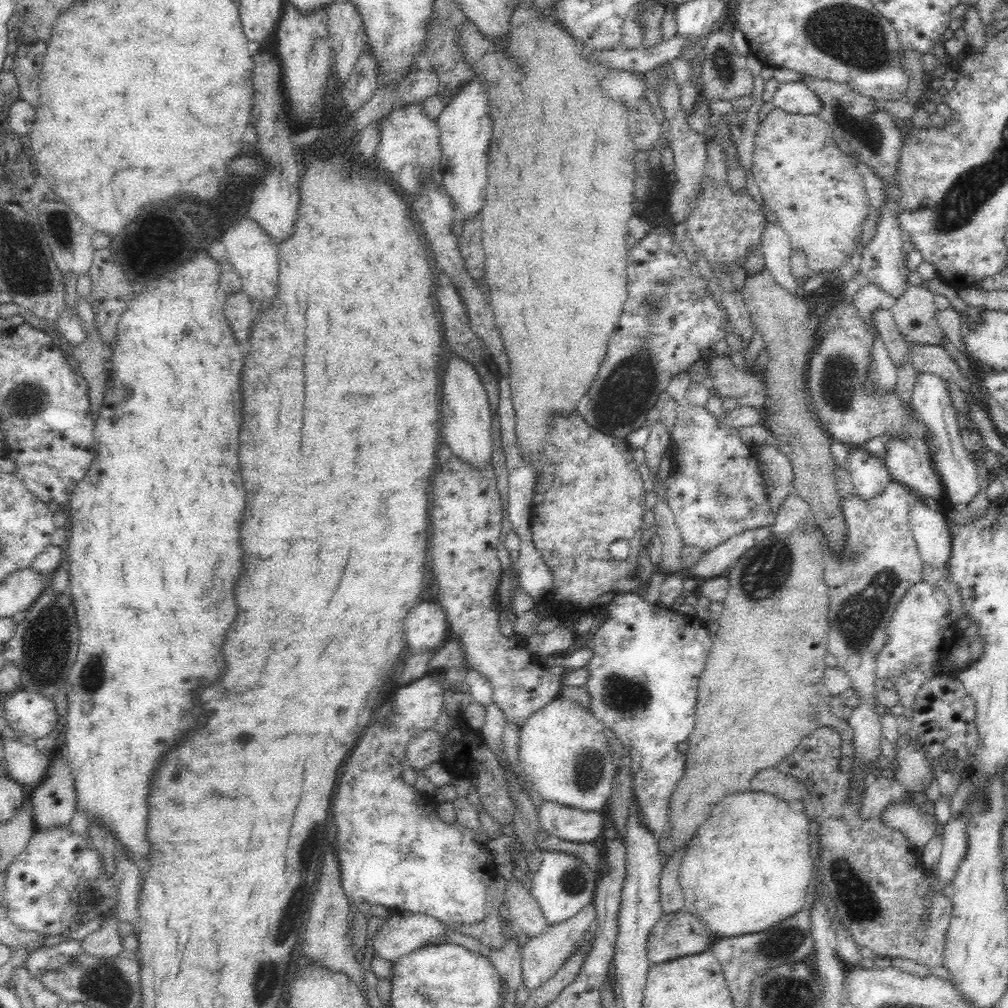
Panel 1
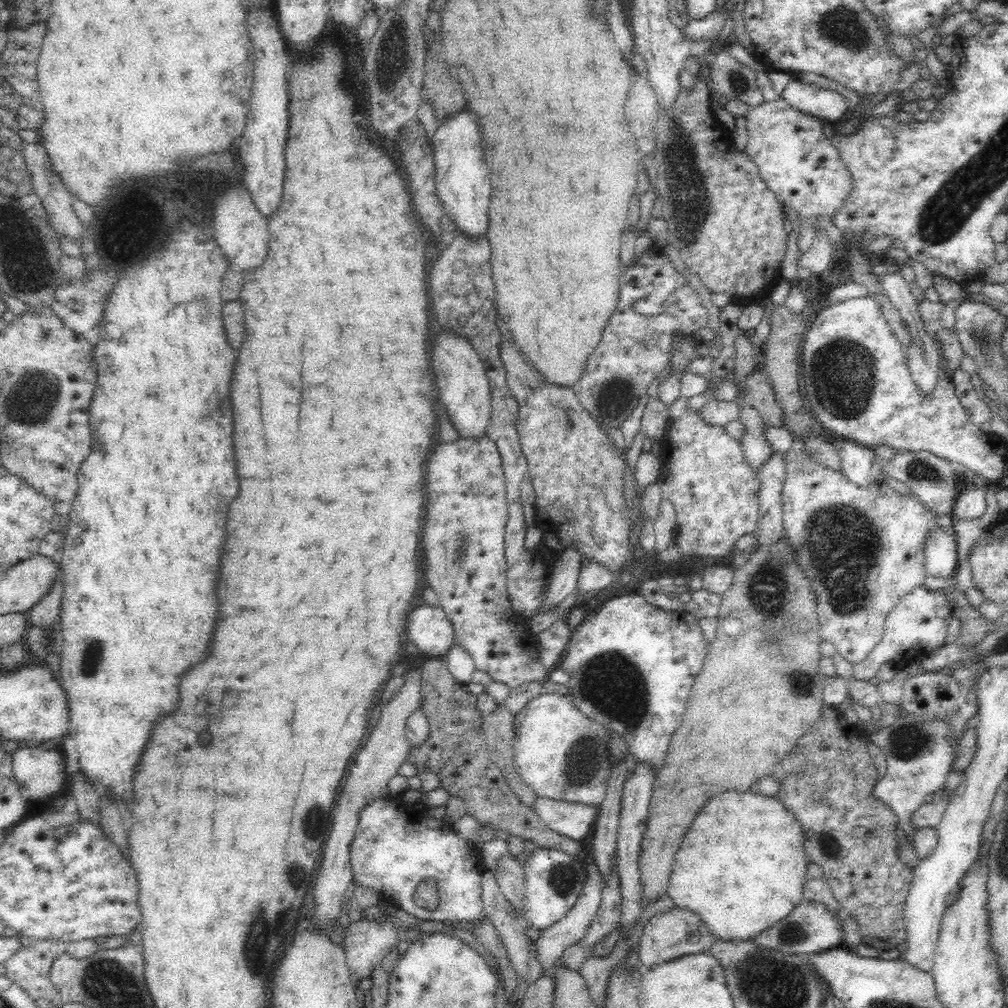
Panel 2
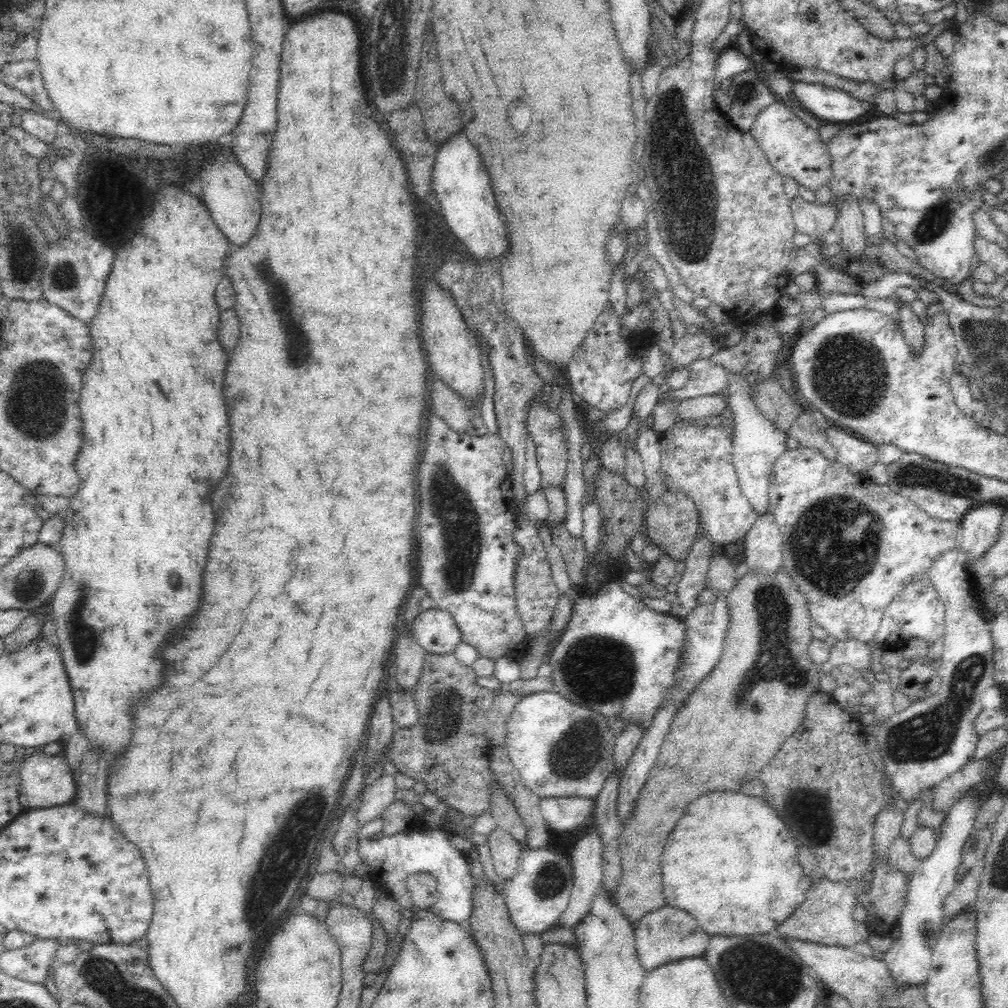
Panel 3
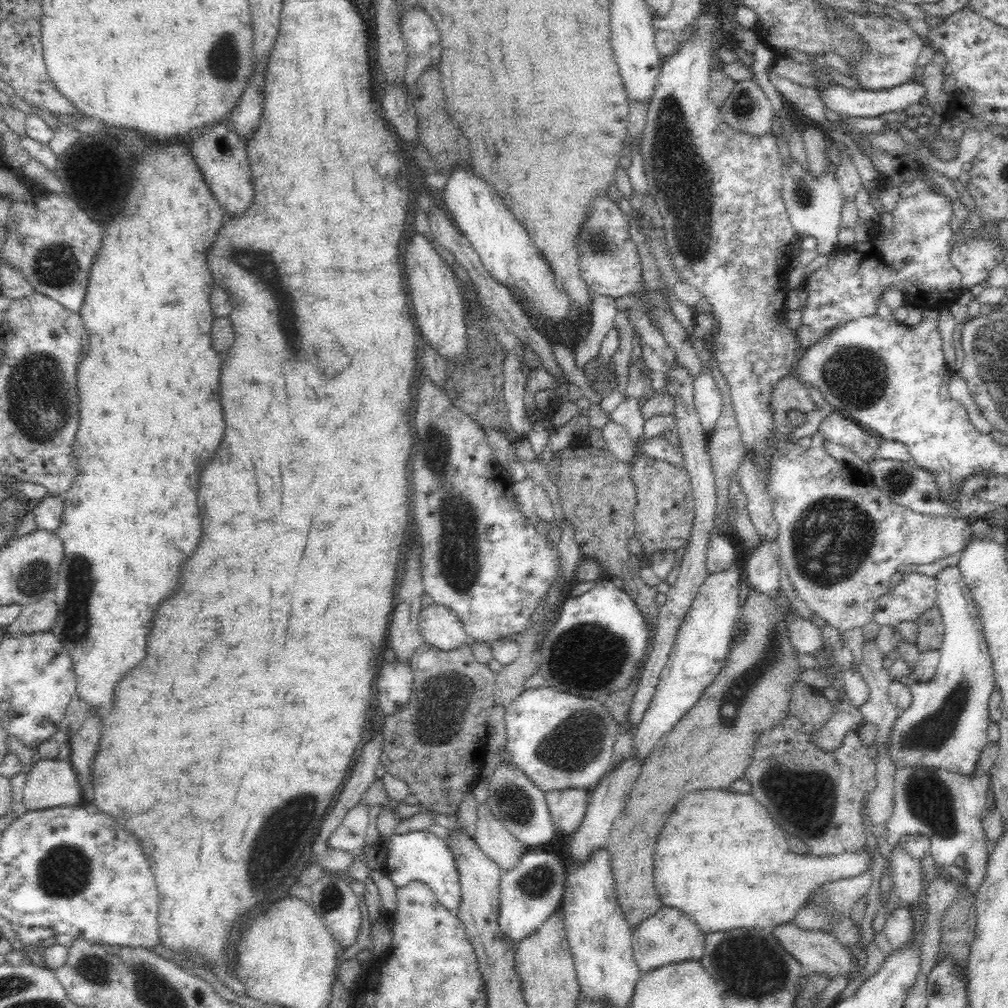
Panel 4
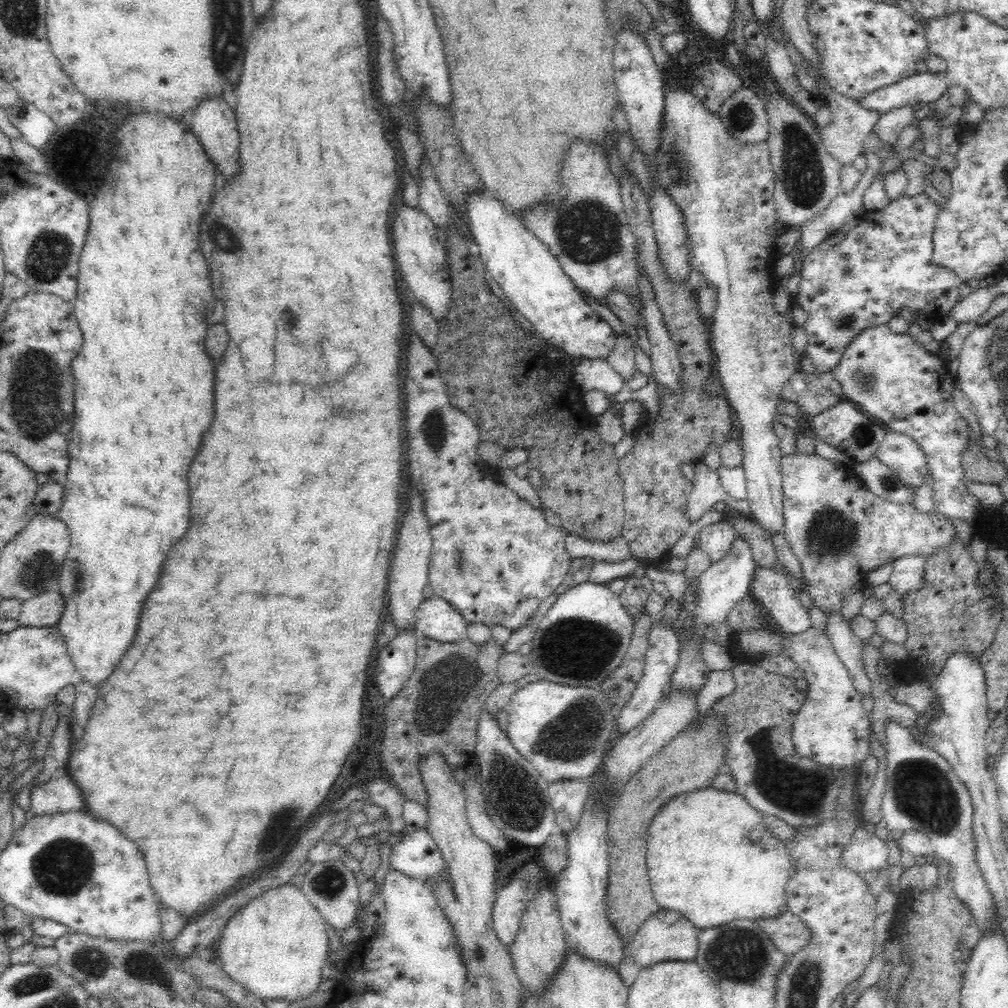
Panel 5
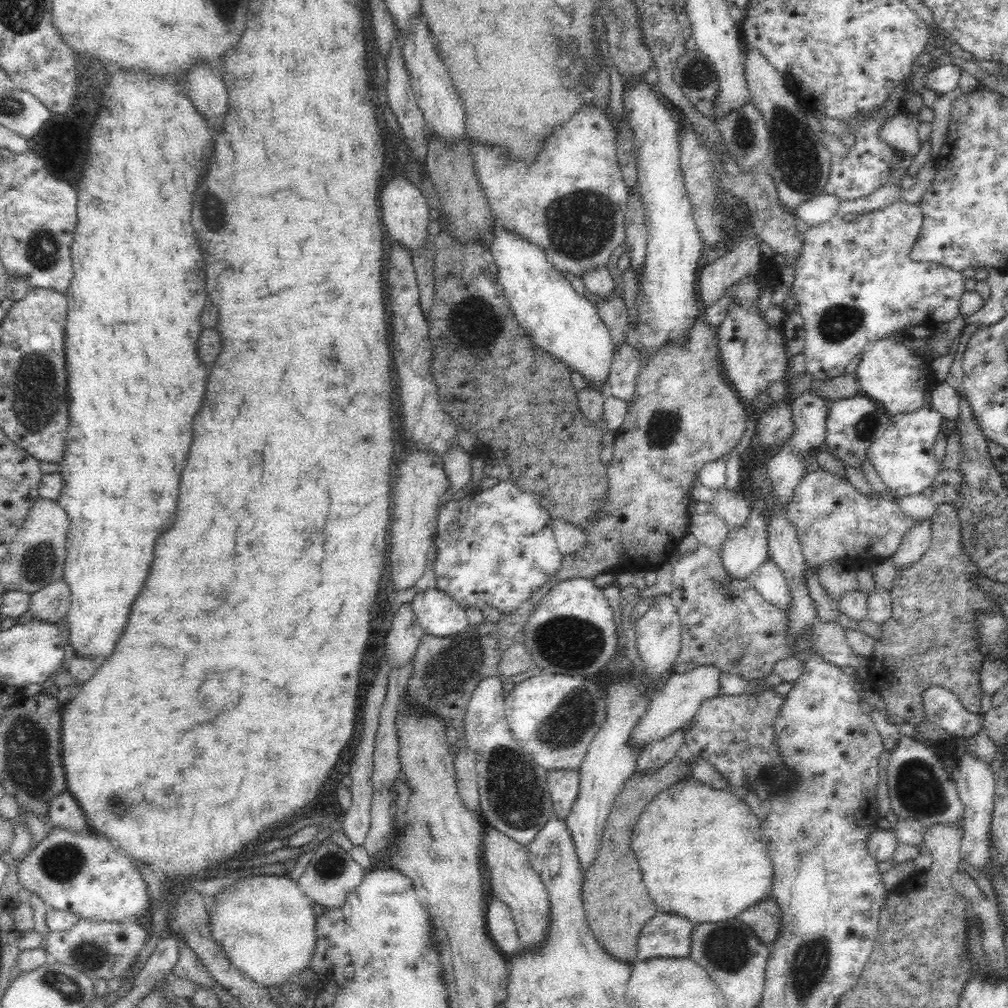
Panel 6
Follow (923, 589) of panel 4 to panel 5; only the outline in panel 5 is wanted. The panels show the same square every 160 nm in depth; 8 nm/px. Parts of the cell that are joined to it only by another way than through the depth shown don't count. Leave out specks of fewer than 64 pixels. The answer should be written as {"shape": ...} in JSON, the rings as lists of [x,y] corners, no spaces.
{"shape":[[[902,556],[893,563],[890,584],[893,590],[906,598],[912,592],[920,592],[924,588],[925,558],[923,556]]]}

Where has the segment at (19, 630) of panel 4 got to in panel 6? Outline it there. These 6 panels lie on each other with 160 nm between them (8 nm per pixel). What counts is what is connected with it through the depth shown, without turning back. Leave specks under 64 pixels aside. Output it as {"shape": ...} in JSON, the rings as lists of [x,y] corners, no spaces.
{"shape":[[[62,579],[31,594],[27,612],[31,620],[58,623],[65,618],[71,605],[71,593]]]}

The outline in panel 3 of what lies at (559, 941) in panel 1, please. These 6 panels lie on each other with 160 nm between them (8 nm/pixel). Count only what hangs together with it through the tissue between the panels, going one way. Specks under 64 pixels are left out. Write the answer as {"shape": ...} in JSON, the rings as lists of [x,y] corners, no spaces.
{"shape":[[[589,823],[590,828],[580,840],[574,844],[574,848],[570,850],[568,856],[570,864],[572,865],[572,872],[574,875],[574,884],[572,889],[572,896],[569,900],[566,910],[560,915],[556,928],[566,928],[573,931],[578,923],[587,916],[590,907],[592,906],[594,897],[602,890],[603,877],[603,848],[600,835],[596,831],[596,827]]]}

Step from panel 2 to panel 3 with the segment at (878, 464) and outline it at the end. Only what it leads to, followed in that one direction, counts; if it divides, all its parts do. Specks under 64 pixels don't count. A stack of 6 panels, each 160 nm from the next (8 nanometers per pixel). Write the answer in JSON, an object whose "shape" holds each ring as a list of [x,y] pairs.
{"shape":[[[830,425],[825,433],[836,449],[836,460],[848,467],[852,474],[867,476],[867,472],[879,461],[878,446],[855,436],[852,432]]]}

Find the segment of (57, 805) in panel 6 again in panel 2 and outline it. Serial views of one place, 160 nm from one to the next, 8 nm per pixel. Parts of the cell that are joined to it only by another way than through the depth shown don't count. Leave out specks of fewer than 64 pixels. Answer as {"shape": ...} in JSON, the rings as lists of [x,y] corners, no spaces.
{"shape":[[[20,748],[11,754],[12,778],[24,791],[26,800],[50,801],[68,786],[64,756],[54,748]]]}

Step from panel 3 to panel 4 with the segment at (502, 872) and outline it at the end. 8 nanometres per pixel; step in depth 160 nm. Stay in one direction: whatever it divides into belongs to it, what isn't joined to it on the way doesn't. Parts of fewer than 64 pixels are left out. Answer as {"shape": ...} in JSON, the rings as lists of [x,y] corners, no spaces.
{"shape":[[[486,804],[477,805],[477,811],[475,834],[477,845],[502,871],[512,870],[520,862],[520,857],[526,852],[527,846],[493,815]]]}

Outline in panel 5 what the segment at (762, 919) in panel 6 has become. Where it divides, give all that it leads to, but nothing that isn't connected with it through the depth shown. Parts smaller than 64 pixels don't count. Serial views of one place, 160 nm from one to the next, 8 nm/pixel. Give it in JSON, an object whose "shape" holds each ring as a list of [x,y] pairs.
{"shape":[[[784,911],[781,915],[766,920],[756,920],[759,930],[765,932],[774,946],[785,955],[796,954],[809,945],[812,931],[793,912]]]}

